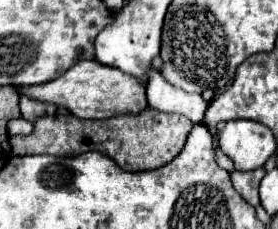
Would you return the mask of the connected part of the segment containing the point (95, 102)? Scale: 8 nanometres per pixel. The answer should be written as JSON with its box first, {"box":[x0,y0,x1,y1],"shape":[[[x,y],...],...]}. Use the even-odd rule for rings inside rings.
{"box":[19,60,147,118],"shape":[[[79,60],[59,78],[37,86],[21,86],[19,92],[39,102],[63,106],[77,118],[111,118],[121,112],[141,112],[147,108],[145,86],[141,82],[137,82],[133,76],[127,76],[125,72],[119,72],[117,68],[103,66],[95,60]]]}

